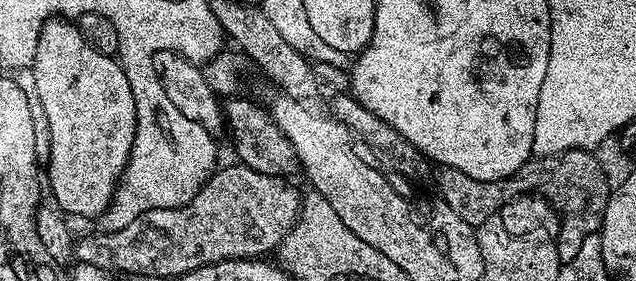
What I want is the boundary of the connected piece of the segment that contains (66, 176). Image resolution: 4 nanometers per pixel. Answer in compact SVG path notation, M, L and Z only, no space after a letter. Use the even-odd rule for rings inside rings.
M52 19L43 24L37 39L37 55L29 77L49 123L51 155L45 165L45 181L51 184L54 204L67 215L102 218L115 196L123 168L131 158L135 138L133 91L129 91L129 79L125 79L122 65L114 56L107 56L88 43L78 24L67 19Z

